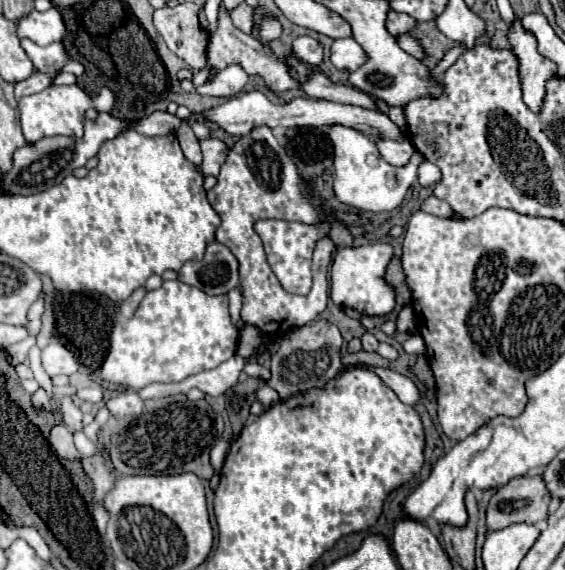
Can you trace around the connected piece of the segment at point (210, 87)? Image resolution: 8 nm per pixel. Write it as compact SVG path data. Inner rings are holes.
M232 63L226 69L218 71L204 85L196 87L196 93L212 97L234 97L244 89L246 83L248 83L248 73L242 69L242 65Z

